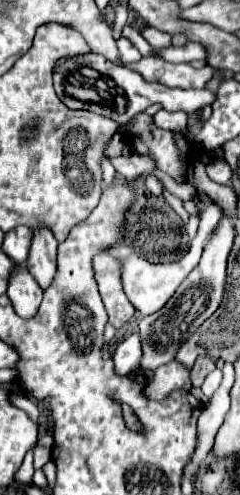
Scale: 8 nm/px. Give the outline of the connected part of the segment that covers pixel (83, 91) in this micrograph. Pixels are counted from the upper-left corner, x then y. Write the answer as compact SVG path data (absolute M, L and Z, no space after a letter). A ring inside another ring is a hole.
M87 54L79 58L61 60L55 66L55 92L67 108L91 110L95 114L115 120L117 124L129 122L135 114L143 112L151 104L161 104L167 112L183 110L187 114L193 114L203 110L205 106L211 106L217 96L215 92L207 88L179 90L179 88L167 88L159 82L147 82L139 72L131 70L129 66L125 68L123 64L109 62L99 54Z

